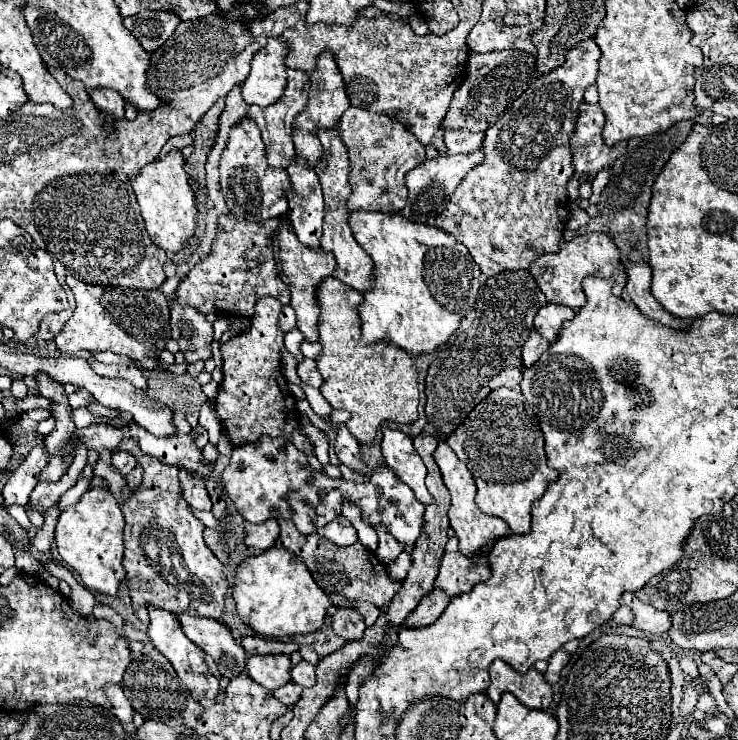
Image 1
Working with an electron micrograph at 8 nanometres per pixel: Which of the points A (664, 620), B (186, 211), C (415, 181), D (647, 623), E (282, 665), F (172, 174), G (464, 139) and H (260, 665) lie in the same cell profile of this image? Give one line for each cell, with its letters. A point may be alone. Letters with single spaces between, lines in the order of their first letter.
A D
B F
C
E H
G

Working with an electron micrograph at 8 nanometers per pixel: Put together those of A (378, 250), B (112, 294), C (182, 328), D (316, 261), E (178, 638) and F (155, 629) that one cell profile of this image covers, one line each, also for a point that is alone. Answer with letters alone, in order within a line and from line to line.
A
B
C
D
E F

